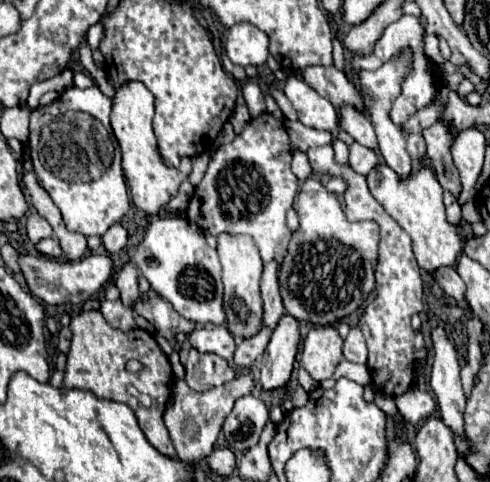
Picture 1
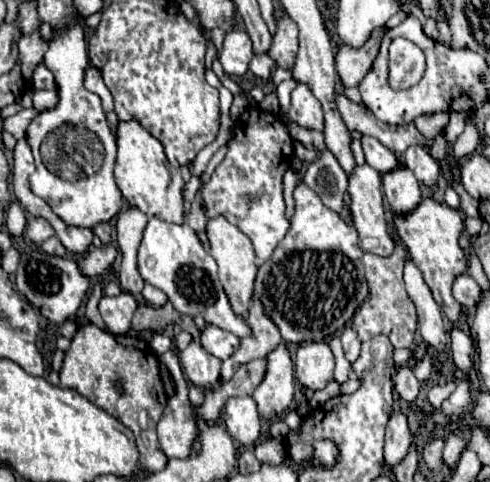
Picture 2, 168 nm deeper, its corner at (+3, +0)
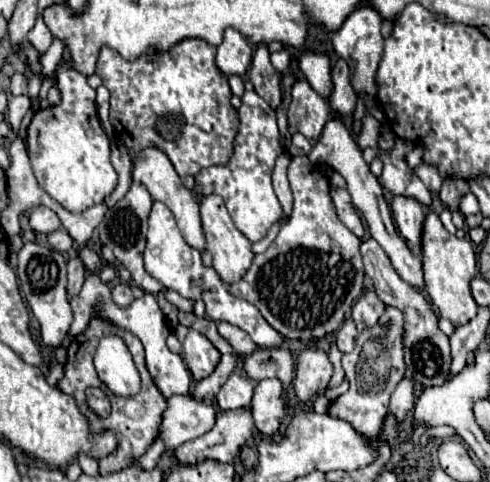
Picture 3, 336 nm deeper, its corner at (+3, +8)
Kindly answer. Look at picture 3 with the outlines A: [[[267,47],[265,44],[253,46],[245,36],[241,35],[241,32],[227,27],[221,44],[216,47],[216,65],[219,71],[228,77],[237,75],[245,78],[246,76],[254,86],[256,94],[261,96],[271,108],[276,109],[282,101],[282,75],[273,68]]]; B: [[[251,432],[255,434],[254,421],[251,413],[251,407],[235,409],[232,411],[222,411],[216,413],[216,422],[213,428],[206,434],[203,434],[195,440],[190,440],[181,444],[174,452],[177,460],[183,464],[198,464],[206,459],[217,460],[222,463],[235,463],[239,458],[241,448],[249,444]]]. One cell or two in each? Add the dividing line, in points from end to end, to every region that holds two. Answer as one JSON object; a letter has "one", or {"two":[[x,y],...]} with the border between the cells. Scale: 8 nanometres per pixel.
{"A":{"two":[[255,46],[251,61],[246,76]]},"B":"one"}

